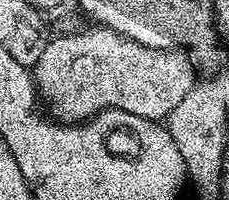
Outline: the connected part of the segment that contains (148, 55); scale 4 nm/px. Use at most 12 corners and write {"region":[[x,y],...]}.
{"region":[[103,26],[53,35],[31,73],[61,122],[164,122],[198,81],[184,50]]}

